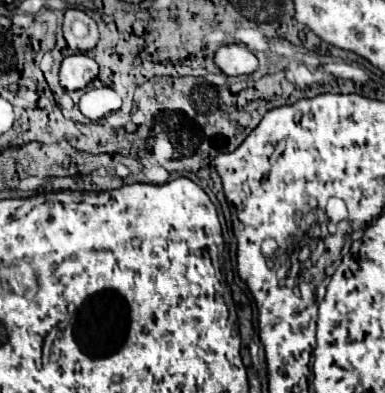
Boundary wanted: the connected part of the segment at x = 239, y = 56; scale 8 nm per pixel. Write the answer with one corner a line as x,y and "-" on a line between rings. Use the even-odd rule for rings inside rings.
223,44
215,54
215,64
227,76
253,74
257,70
257,58
241,44

